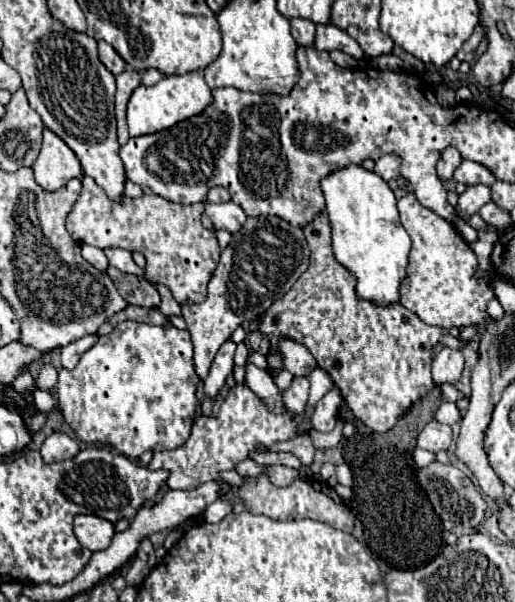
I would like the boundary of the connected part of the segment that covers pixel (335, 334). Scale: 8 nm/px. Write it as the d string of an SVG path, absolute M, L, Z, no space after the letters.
M320 212L312 218L310 224L304 226L304 236L308 240L308 246L312 250L310 254L310 266L308 270L298 278L298 282L292 286L288 294L284 294L280 300L276 300L270 310L262 316L260 332L264 332L274 344L282 338L294 338L296 342L304 344L312 356L316 358L318 366L330 374L336 388L344 396L348 408L354 412L358 420L362 420L368 428L374 432L388 432L398 418L418 402L418 396L424 398L432 388L432 376L430 376L430 358L432 348L438 342L444 342L446 346L462 350L468 340L452 338L446 334L444 328L428 326L424 324L414 312L406 310L400 302L378 306L374 302L362 300L356 294L356 278L354 274L344 268L332 254L332 240L330 240L330 224L326 212Z

